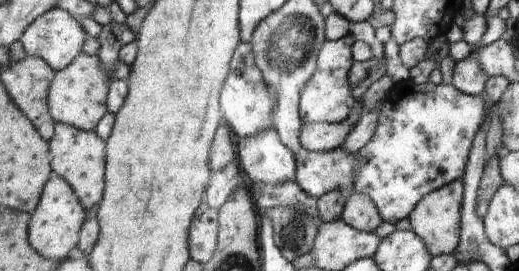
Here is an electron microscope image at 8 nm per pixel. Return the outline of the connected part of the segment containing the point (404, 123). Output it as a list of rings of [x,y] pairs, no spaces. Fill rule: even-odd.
[[[407,79],[391,86],[379,110],[381,114],[371,140],[356,152],[359,172],[355,176],[355,191],[367,194],[373,200],[383,222],[396,224],[409,218],[423,196],[455,180],[462,180],[475,136],[486,122],[487,102],[479,95],[459,92],[452,84],[427,82],[418,85]]]

